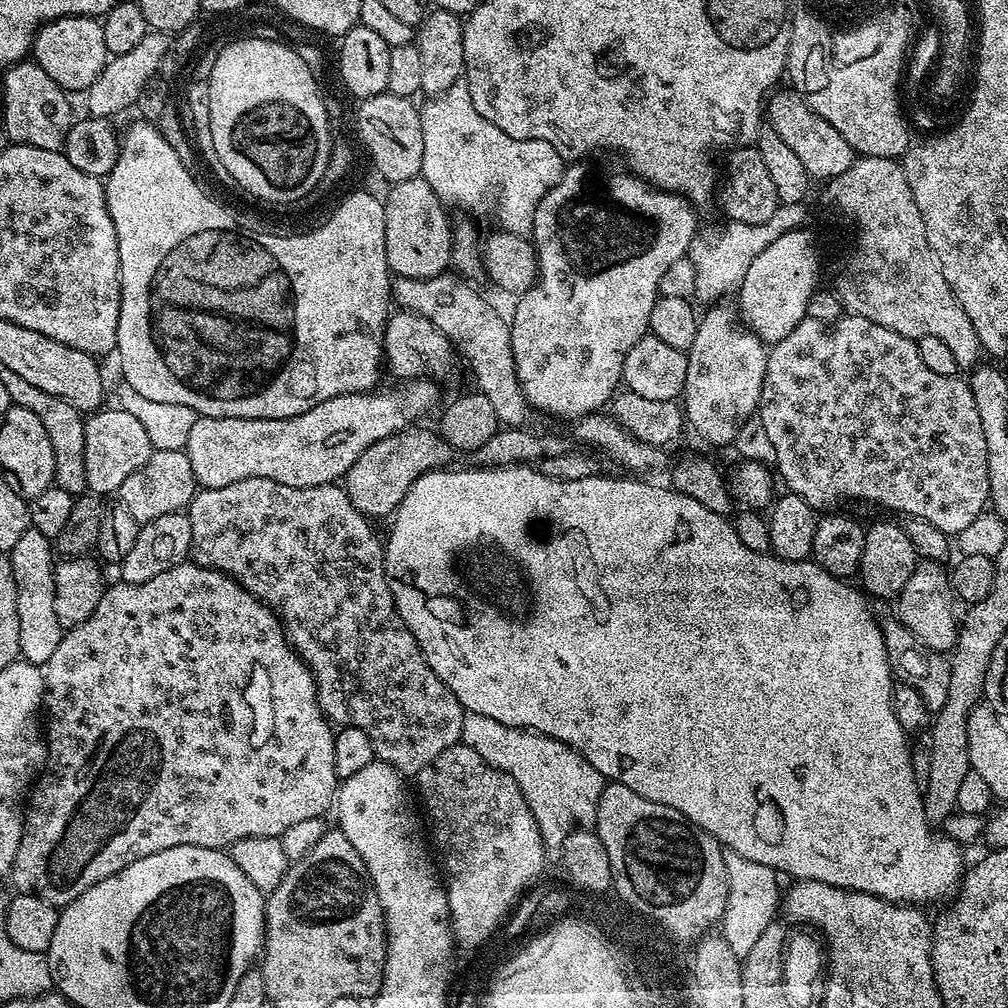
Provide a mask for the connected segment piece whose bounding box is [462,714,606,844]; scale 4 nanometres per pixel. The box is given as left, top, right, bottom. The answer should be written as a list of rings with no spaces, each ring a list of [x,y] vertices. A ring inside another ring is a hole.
[[[468,714],[464,717],[462,743],[478,750],[489,766],[518,782],[518,790],[522,790],[535,820],[540,820],[544,837],[552,844],[557,844],[572,824],[588,821],[596,814],[598,798],[606,783],[604,776],[582,754],[554,737],[506,726],[482,714]]]

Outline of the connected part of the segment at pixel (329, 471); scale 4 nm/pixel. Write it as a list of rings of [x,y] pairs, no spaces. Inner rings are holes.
[[[421,378],[410,380],[403,385],[401,392],[351,392],[326,402],[318,402],[301,416],[292,416],[289,420],[247,420],[246,418],[214,418],[197,416],[194,426],[188,432],[186,446],[190,466],[194,469],[194,478],[200,488],[230,486],[230,482],[242,482],[242,478],[270,478],[282,482],[282,486],[322,486],[335,484],[358,462],[358,458],[374,442],[390,438],[390,434],[402,432],[413,427],[436,404],[440,392],[437,381]]]

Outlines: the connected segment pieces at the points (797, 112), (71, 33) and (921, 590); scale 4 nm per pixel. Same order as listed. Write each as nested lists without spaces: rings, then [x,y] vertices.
[[[773,91],[767,97],[766,120],[782,138],[782,142],[786,142],[790,150],[794,150],[794,155],[801,160],[802,166],[806,166],[806,174],[813,181],[820,180],[819,182],[827,182],[838,174],[846,174],[846,170],[850,170],[850,166],[858,158],[858,153],[850,146],[850,142],[846,142],[846,138],[842,138],[842,134],[838,134],[838,130],[834,130],[834,126],[830,126],[826,118],[818,115],[799,92],[780,91]]]
[[[63,16],[57,20],[49,20],[36,32],[32,41],[31,59],[50,78],[54,78],[57,86],[69,94],[83,93],[102,74],[104,65],[110,57],[106,50],[106,41],[102,39],[103,23],[94,16]]]
[[[921,559],[916,565],[914,574],[910,574],[910,579],[907,580],[906,586],[902,586],[900,595],[895,597],[894,605],[896,604],[895,619],[902,622],[902,626],[906,626],[906,630],[910,630],[910,634],[914,634],[914,638],[918,638],[927,648],[935,652],[945,654],[951,653],[956,646],[956,633],[958,631],[958,612],[952,609],[954,605],[954,593],[952,591],[952,582],[950,572],[943,563],[936,563],[930,560]]]

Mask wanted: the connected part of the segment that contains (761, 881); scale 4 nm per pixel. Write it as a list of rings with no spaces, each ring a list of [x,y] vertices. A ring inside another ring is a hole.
[[[725,851],[724,861],[728,875],[728,897],[722,921],[722,935],[726,942],[730,942],[730,950],[734,950],[734,954],[742,958],[750,954],[750,949],[758,943],[762,930],[766,930],[766,926],[777,919],[778,909],[782,904],[782,887],[776,881],[776,869],[762,862],[750,862],[750,858],[742,858],[742,854],[730,851]]]

